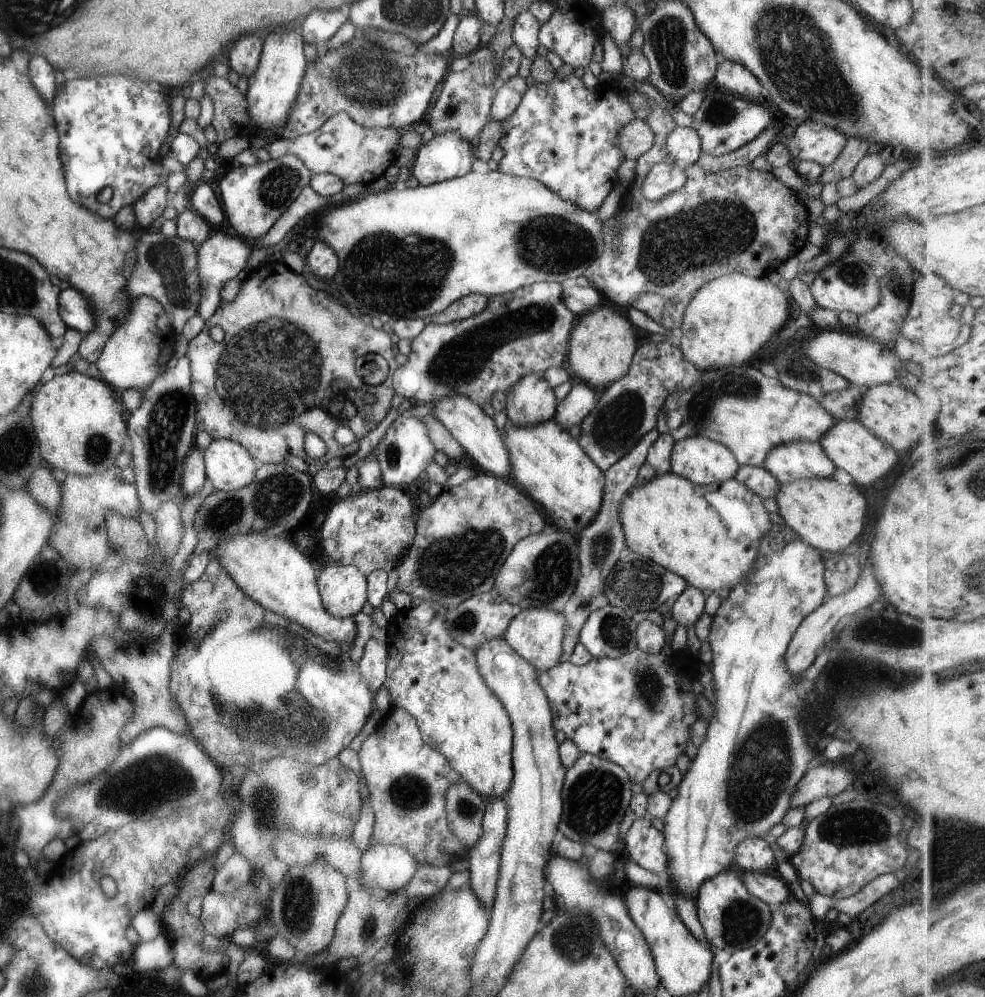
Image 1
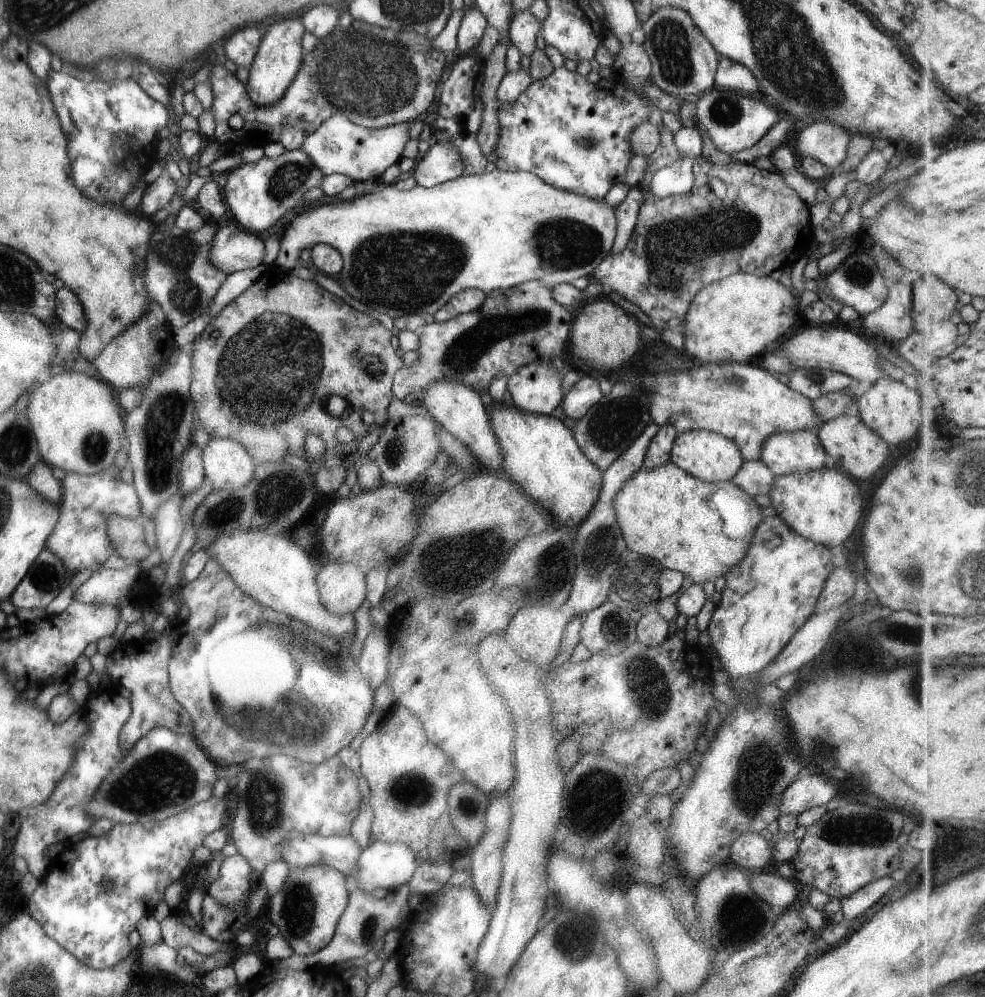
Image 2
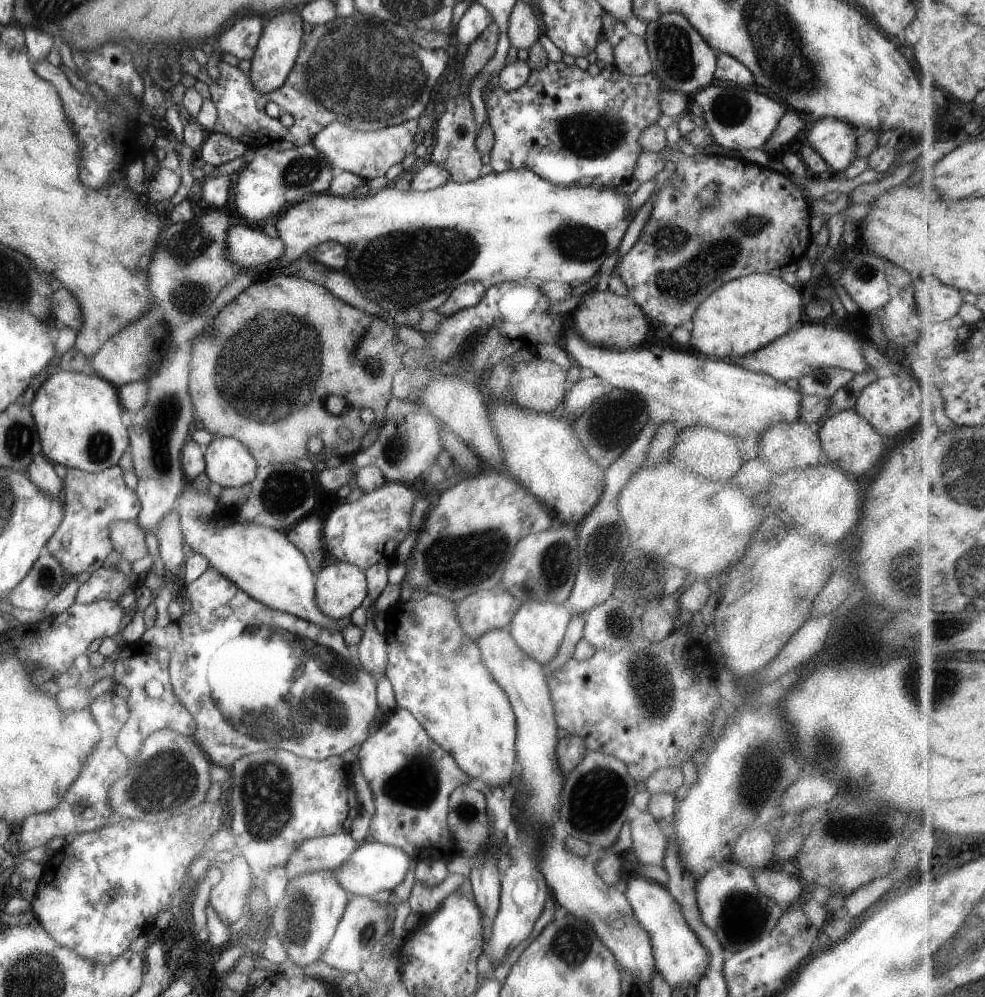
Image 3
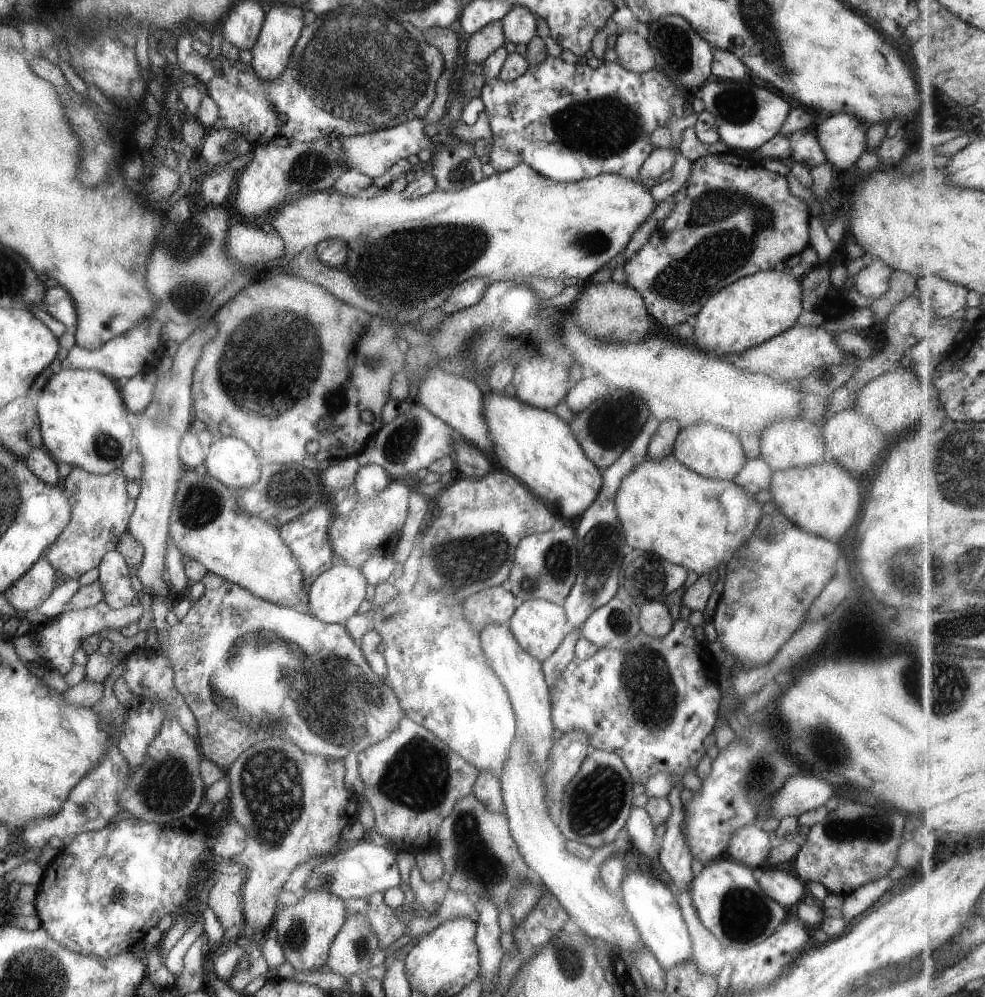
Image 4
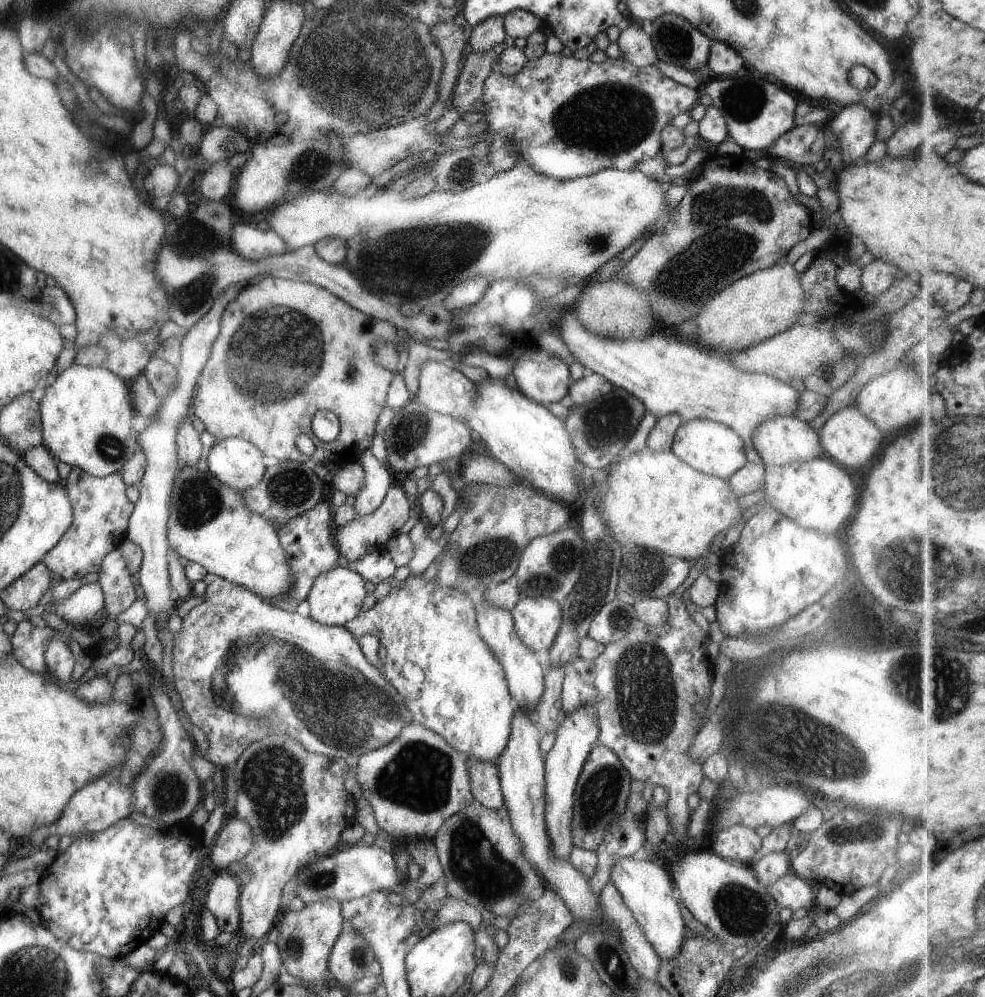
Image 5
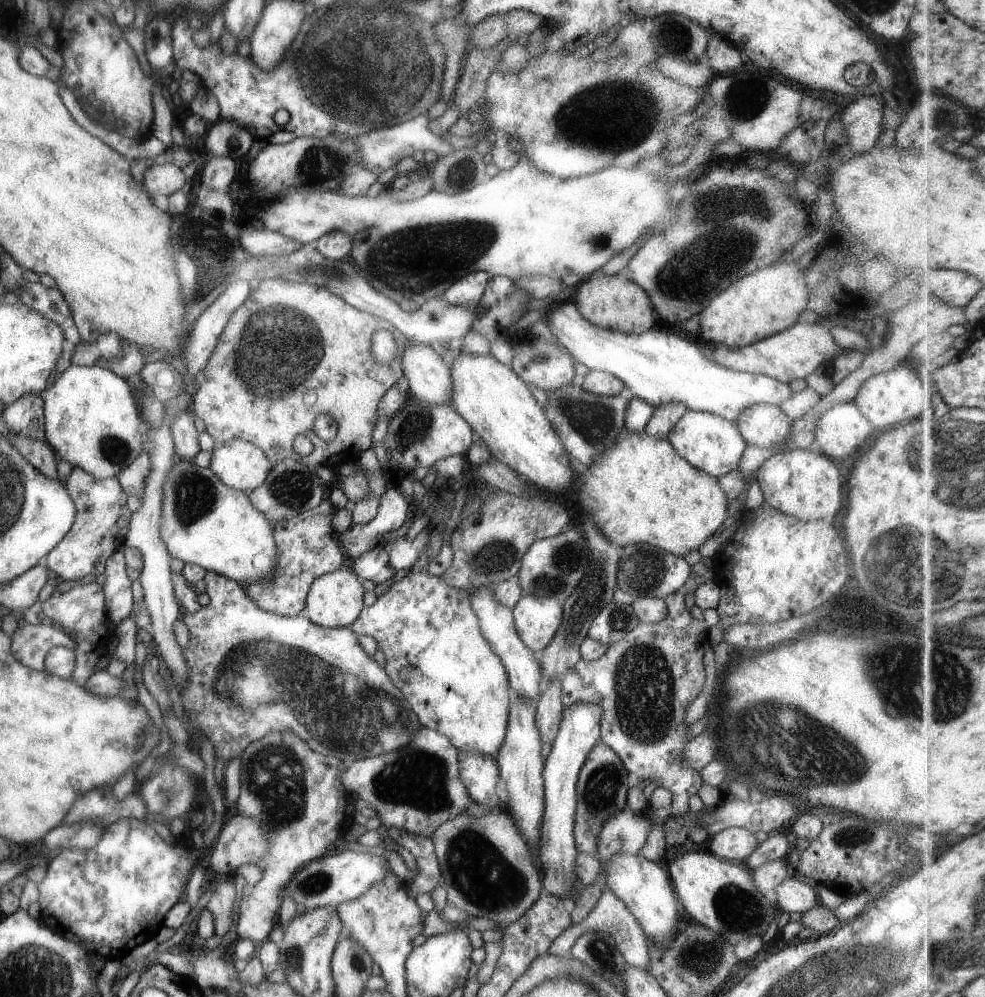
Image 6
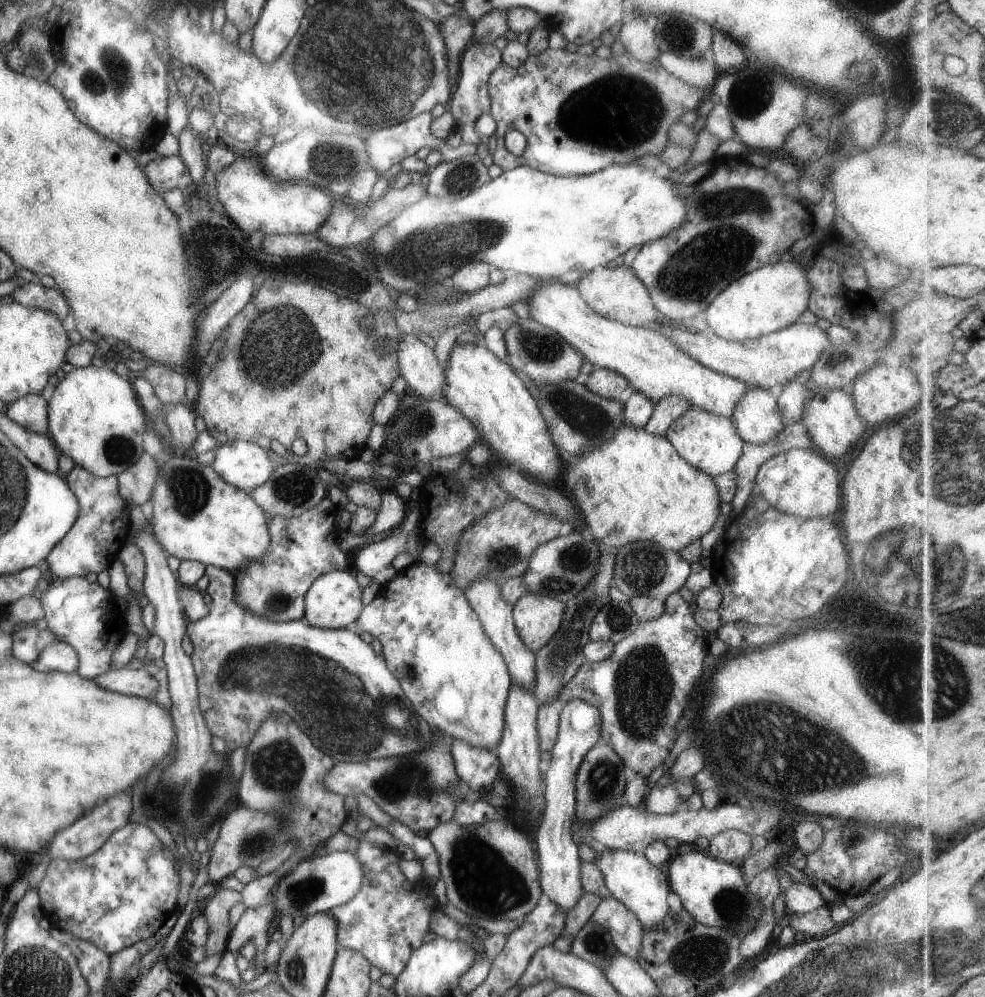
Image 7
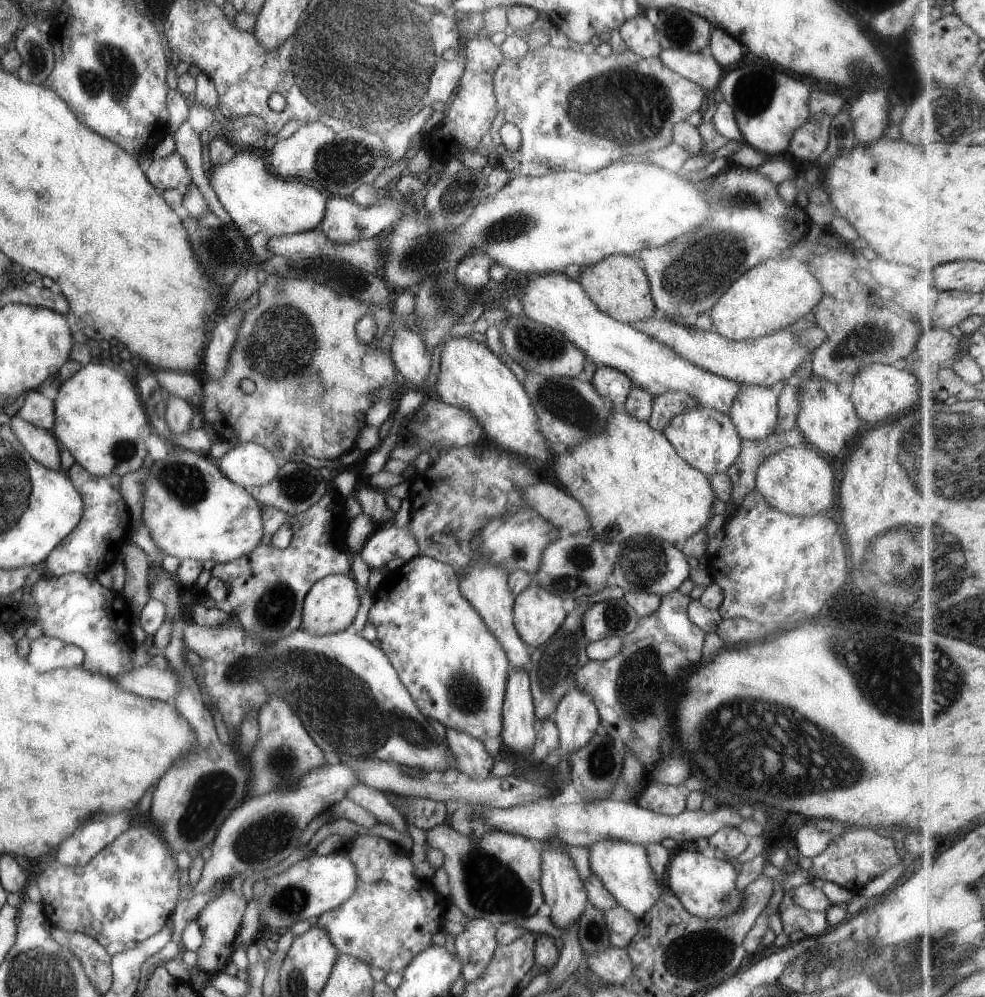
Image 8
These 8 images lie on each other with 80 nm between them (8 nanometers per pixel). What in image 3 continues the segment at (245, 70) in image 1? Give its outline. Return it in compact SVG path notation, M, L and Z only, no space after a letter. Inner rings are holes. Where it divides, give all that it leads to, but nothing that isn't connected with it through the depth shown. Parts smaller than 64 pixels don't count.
M252 14L236 20L222 36L221 52L230 53L241 60L251 60L258 46L260 36L262 36L264 26L262 18Z

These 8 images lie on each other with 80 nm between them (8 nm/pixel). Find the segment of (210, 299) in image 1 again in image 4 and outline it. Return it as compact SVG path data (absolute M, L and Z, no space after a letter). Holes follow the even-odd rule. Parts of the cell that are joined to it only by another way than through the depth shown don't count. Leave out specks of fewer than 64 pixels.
M238 222L228 230L227 254L239 266L254 266L284 258L285 243L280 236L264 232L256 223Z

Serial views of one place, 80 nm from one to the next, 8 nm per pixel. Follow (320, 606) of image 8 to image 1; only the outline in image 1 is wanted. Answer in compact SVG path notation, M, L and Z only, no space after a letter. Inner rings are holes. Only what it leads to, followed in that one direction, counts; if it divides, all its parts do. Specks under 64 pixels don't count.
M354 565L328 566L317 578L323 606L335 617L353 617L367 600L367 576Z

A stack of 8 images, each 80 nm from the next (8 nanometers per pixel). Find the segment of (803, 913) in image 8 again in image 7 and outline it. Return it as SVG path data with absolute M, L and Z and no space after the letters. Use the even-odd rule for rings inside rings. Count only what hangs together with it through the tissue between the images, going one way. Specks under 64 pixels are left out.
M826 904L806 914L790 914L789 926L798 932L804 932L807 938L821 937L836 928L831 917L830 904Z

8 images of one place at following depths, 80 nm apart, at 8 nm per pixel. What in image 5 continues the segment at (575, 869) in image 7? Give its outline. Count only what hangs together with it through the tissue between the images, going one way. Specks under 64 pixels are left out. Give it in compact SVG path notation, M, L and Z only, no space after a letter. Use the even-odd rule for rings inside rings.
M585 706L574 710L570 716L564 717L555 734L556 743L548 753L544 754L545 820L548 834L552 838L554 854L569 860L568 856L573 848L570 822L572 822L572 808L574 808L574 790L583 765L600 735L596 708Z

